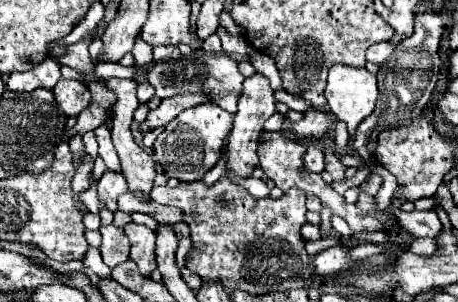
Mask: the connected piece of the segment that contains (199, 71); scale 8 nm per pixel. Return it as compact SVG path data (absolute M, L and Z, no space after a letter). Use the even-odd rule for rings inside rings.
M225 53L217 55L191 55L191 57L181 57L175 61L165 61L165 63L155 63L147 69L147 81L155 87L155 95L159 99L173 97L177 93L191 93L191 91L203 91L215 101L221 109L229 113L237 112L237 101L241 93L241 83L243 75L237 69L237 61Z

